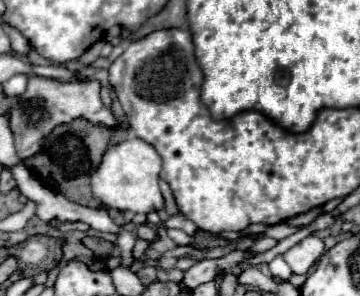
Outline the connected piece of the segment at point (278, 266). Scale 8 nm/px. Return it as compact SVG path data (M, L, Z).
M276 256L276 258L268 264L268 268L270 268L270 272L272 272L272 276L274 276L274 278L290 280L290 276L292 276L292 270L288 268L288 264L284 262L284 258L282 258L282 256Z

